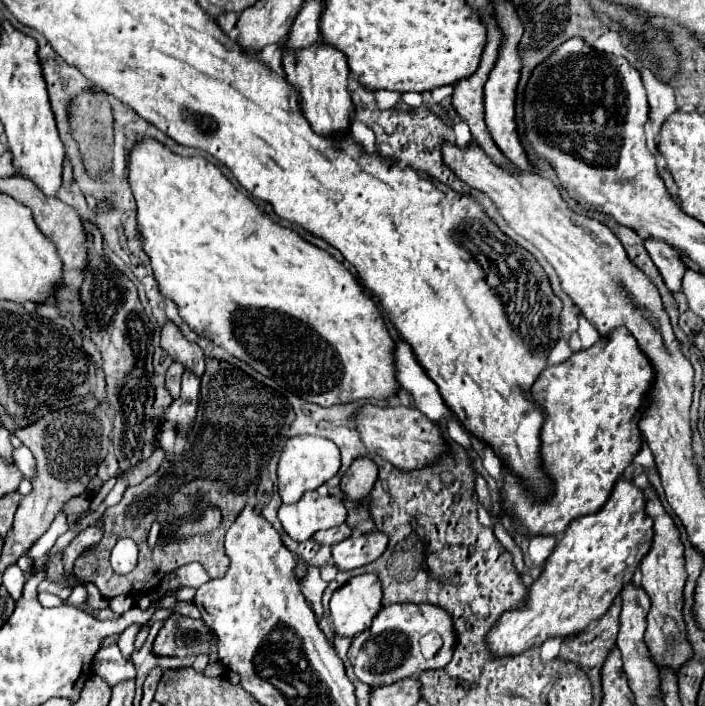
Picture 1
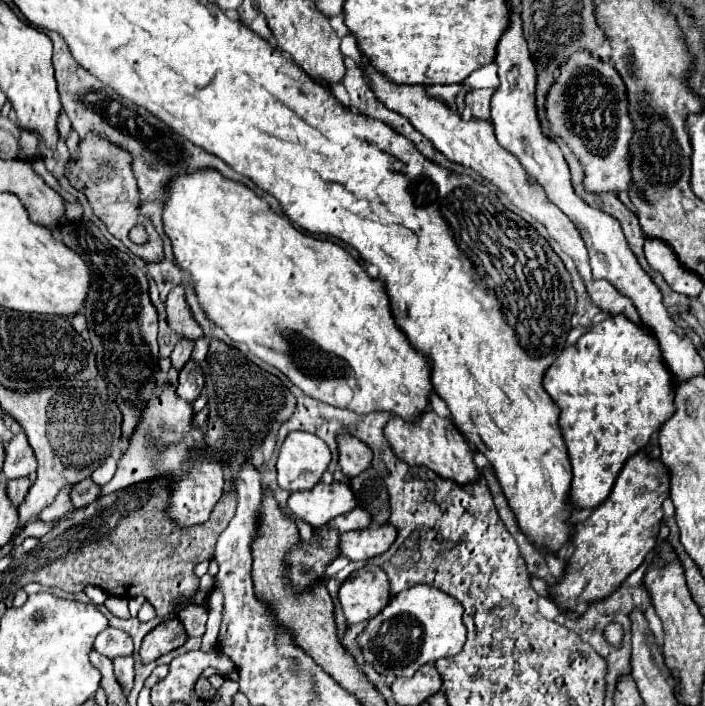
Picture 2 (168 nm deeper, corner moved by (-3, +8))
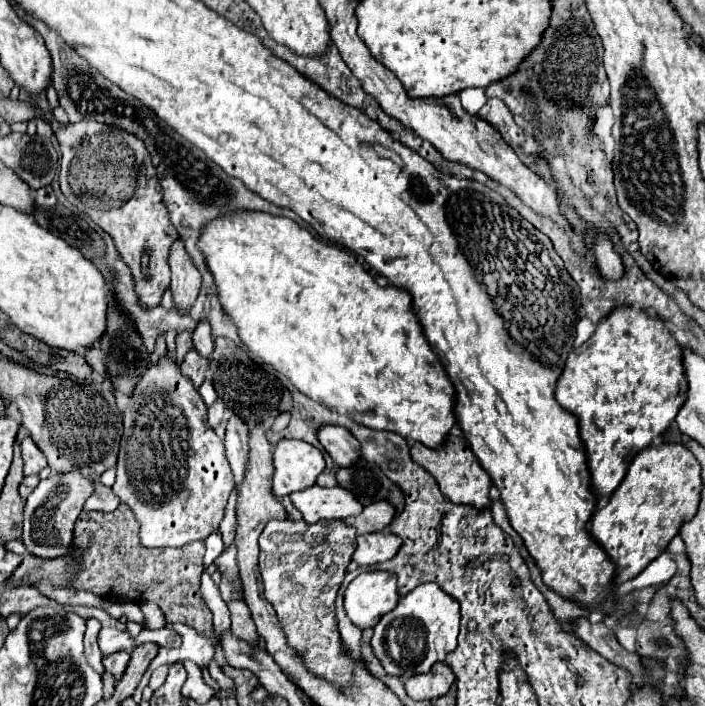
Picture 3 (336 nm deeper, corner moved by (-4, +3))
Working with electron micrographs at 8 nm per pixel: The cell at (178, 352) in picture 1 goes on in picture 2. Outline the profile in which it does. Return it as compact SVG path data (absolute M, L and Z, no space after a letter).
M176 286L170 290L166 300L166 314L168 314L168 326L180 336L190 336L190 340L194 340L204 334L190 312L182 286Z

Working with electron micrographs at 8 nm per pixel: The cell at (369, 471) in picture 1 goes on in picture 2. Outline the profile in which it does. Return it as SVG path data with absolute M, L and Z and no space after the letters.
M348 434L336 436L336 442L338 442L338 464L348 478L358 476L360 472L364 472L364 468L370 466L372 450L364 442Z

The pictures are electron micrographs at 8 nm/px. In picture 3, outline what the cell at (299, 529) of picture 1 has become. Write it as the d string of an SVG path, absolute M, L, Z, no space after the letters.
M313 485L305 491L291 493L291 501L307 523L317 523L319 519L345 519L361 513L363 509L353 493L339 485L331 489Z

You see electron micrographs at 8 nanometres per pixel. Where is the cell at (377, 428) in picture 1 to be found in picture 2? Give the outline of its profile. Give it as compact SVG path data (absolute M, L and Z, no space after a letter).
M424 412L424 416L420 416L416 422L404 422L398 416L394 416L388 422L386 436L388 436L388 442L392 444L392 450L396 450L406 464L426 466L432 472L436 472L440 478L454 480L460 486L472 484L480 478L480 470L476 468L472 458L474 450L450 418L440 418L434 412Z

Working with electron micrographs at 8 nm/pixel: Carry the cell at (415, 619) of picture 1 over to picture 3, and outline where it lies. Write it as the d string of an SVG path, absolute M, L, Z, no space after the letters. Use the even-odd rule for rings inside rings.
M423 583L411 593L399 599L397 607L389 611L373 629L371 649L381 661L385 673L401 679L403 683L419 673L427 673L433 663L441 661L443 655L457 649L459 635L459 605L451 595L439 589L435 583ZM441 639L441 645L437 641Z

